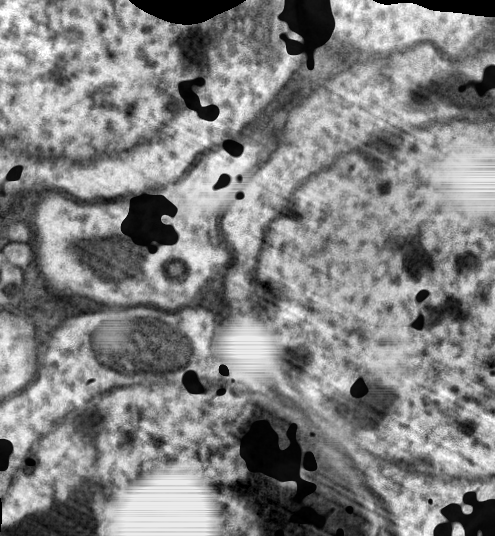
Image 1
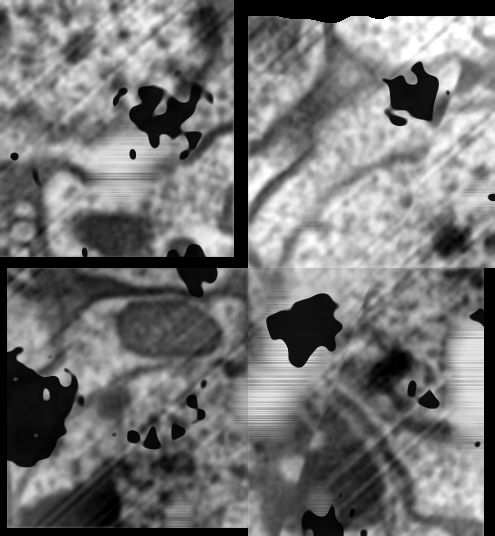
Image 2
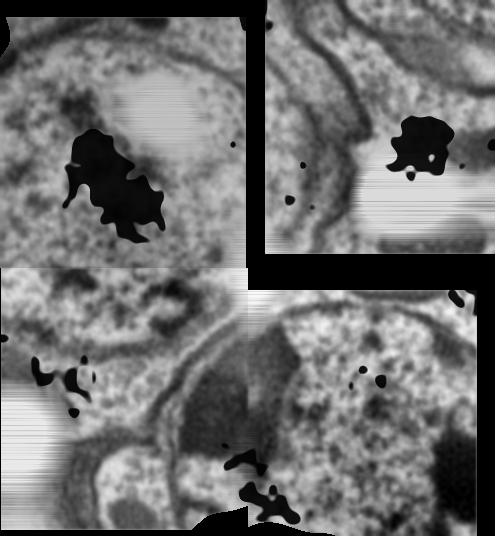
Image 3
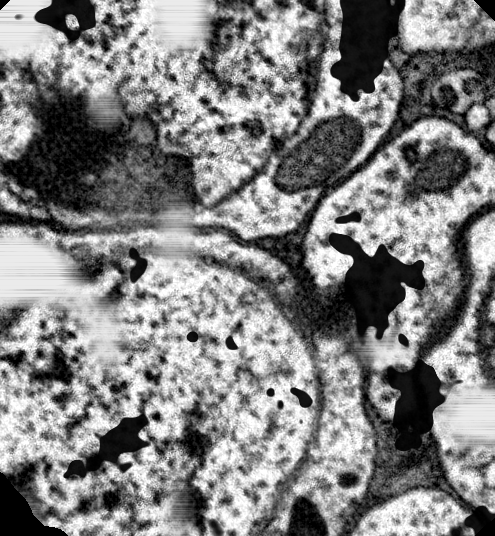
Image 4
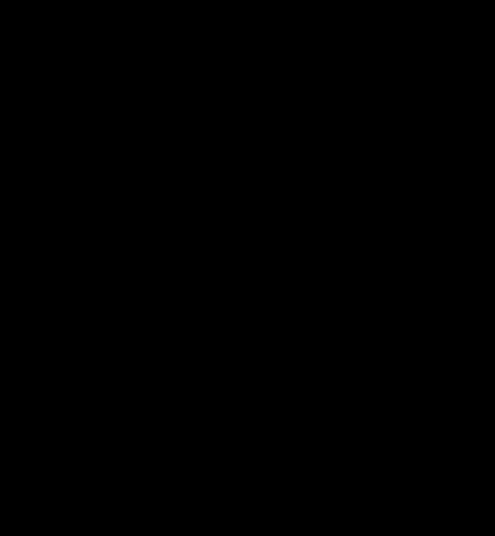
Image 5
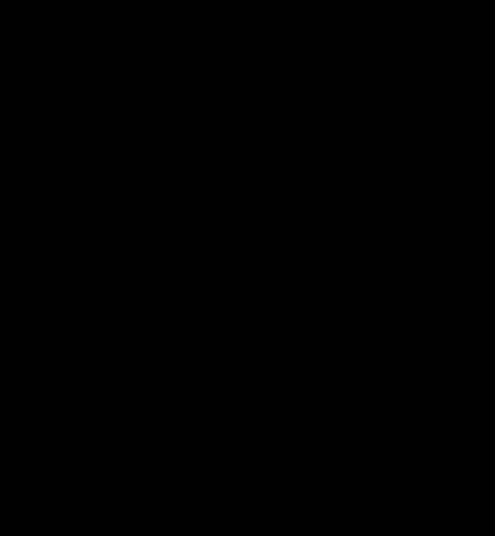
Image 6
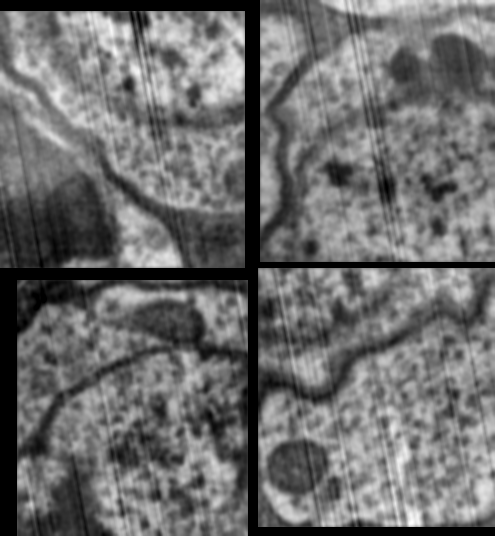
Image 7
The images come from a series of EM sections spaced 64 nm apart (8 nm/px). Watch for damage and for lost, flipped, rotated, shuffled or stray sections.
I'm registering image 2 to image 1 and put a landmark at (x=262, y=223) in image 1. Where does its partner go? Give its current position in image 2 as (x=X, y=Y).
(x=285, y=232)

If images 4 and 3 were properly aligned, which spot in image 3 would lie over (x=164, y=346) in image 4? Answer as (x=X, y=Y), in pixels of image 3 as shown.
(x=168, y=240)

